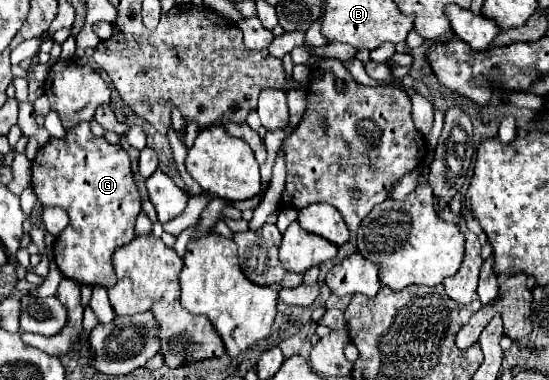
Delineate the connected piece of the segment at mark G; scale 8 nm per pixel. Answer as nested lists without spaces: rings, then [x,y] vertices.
[[[80,123],[76,131],[68,131],[66,139],[52,139],[44,145],[36,159],[32,161],[32,189],[44,207],[60,207],[68,213],[68,227],[54,241],[54,261],[64,277],[78,281],[82,285],[112,287],[116,283],[116,273],[112,267],[112,255],[118,247],[128,245],[134,239],[136,215],[142,209],[140,193],[134,185],[130,157],[120,145],[110,145],[104,137],[94,137],[88,123]]]

